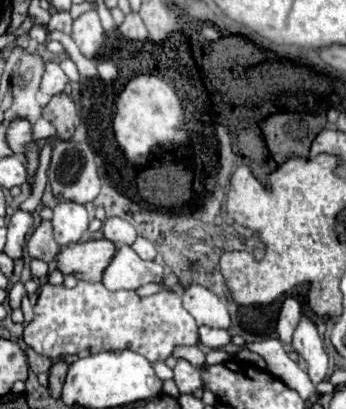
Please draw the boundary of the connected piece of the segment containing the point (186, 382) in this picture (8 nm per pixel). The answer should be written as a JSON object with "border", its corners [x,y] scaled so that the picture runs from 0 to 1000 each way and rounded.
{"border":[[[514,878],[514,892],[503,897],[503,932],[514,941],[520,961],[561,961],[578,951],[578,907],[549,892],[538,878]]]}

